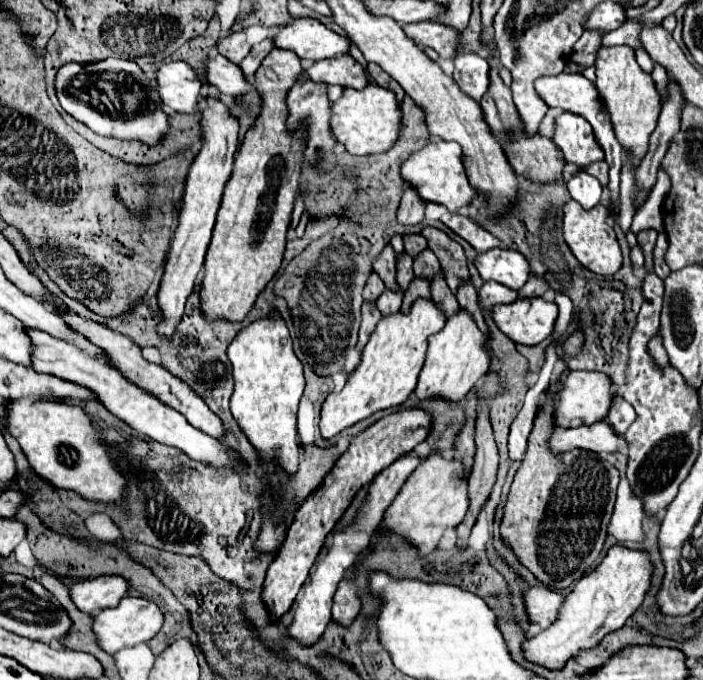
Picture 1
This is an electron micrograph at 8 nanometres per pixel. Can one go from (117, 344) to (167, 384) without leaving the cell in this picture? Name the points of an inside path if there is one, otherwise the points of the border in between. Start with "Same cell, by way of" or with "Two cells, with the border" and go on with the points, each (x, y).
Same cell, by way of (140, 369)

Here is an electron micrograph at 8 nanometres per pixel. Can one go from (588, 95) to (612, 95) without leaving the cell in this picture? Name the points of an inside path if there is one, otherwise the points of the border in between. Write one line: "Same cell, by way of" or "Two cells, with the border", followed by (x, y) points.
Two cells, with the border (595, 84), (599, 90), (602, 102), (609, 112), (615, 135), (623, 146), (625, 153)

